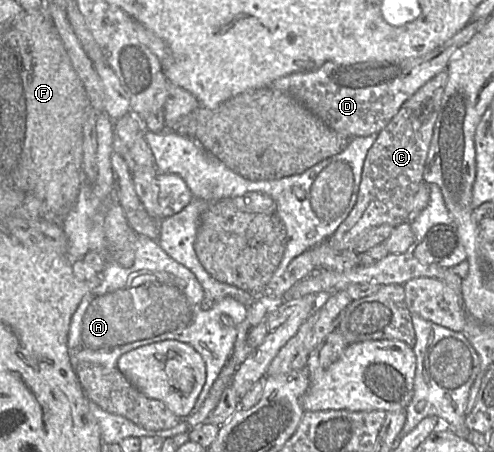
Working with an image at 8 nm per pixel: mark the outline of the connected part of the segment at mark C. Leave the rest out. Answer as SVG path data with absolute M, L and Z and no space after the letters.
M447 70L438 73L422 86L412 97L404 102L389 124L380 131L364 161L362 180L357 201L348 217L326 241L333 250L352 250L358 237L370 228L383 224L396 227L401 223L409 221L414 197L421 184L424 183L423 175L425 163L447 81Z

